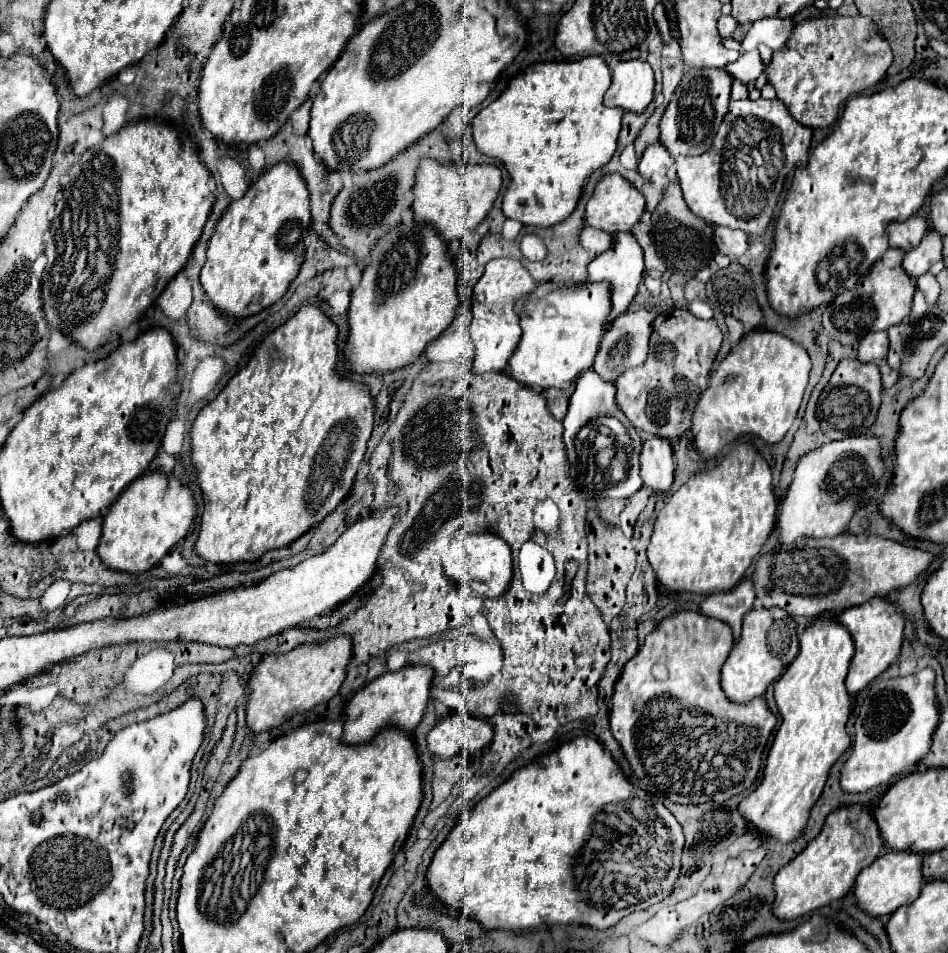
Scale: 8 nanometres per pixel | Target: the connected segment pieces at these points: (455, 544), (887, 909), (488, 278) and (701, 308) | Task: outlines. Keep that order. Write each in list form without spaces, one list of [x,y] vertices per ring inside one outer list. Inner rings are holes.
[[[467,533],[461,539],[453,539],[447,555],[445,555],[445,575],[453,581],[457,581],[461,587],[467,587],[471,583],[483,583],[487,585],[485,597],[499,597],[511,583],[513,577],[513,559],[511,559],[511,547],[505,539],[501,539],[495,533]]]
[[[887,851],[877,861],[873,861],[861,875],[857,875],[855,881],[855,903],[861,911],[865,911],[871,917],[883,917],[891,915],[897,907],[911,903],[917,899],[921,887],[923,887],[923,875],[921,875],[921,865],[923,865],[923,855],[911,853],[911,851]]]
[[[497,257],[485,265],[485,273],[473,287],[473,323],[471,339],[475,343],[475,373],[503,371],[507,367],[509,355],[519,343],[521,327],[519,313],[515,311],[515,301],[537,287],[537,281],[525,269],[521,259]]]
[[[701,299],[689,301],[689,313],[693,313],[699,319],[711,319],[715,315],[715,311],[711,309],[711,305],[707,301],[701,301]]]

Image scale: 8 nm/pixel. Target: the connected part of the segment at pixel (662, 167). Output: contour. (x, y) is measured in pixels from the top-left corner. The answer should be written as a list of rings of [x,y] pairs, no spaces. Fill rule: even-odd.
[[[655,141],[655,143],[647,145],[643,157],[639,159],[639,173],[641,173],[645,179],[649,179],[651,173],[661,173],[661,175],[665,175],[671,163],[673,163],[673,157],[669,155],[669,151],[667,151],[659,141]]]

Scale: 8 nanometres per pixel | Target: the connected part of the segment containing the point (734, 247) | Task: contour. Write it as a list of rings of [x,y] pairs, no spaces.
[[[715,227],[713,231],[713,241],[719,249],[719,253],[729,255],[731,259],[741,257],[747,251],[747,235],[741,229],[731,229],[731,227]]]

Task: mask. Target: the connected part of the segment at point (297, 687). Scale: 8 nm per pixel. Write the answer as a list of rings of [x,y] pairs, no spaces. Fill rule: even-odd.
[[[337,635],[335,639],[319,645],[301,645],[285,655],[267,655],[253,667],[249,677],[249,701],[247,701],[247,727],[253,733],[279,727],[295,713],[305,713],[315,705],[329,701],[337,695],[345,681],[345,667],[351,659],[351,637]]]

